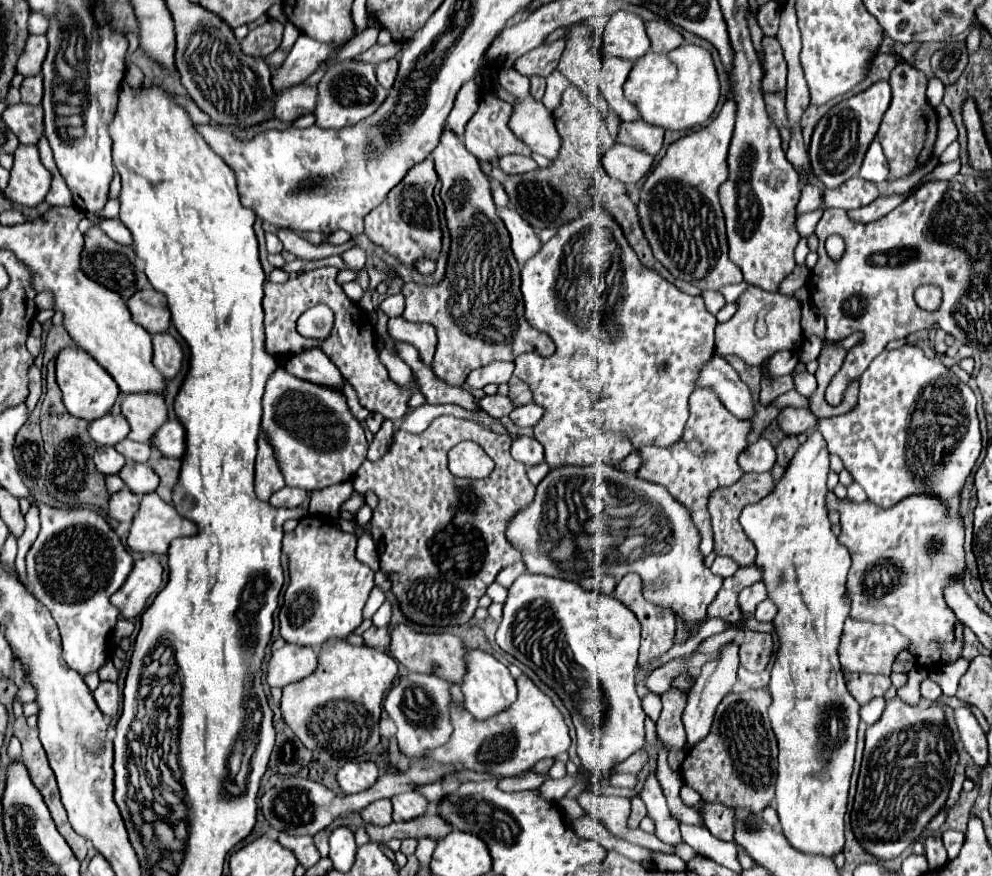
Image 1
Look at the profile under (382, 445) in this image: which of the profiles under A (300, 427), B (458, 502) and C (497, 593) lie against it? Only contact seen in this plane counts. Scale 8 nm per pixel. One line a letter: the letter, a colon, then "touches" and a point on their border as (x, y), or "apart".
A: touches (367, 452)
B: touches (386, 451)
C: apart

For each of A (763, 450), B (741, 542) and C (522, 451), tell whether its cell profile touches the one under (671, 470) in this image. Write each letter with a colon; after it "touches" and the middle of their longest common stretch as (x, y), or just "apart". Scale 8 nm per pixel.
A: touches (739, 456)
B: touches (708, 507)
C: apart

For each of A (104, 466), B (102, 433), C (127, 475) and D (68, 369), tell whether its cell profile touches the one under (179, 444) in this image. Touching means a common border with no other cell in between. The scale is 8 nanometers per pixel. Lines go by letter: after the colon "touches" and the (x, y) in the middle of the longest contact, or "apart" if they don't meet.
A: apart
B: apart
C: apart
D: apart

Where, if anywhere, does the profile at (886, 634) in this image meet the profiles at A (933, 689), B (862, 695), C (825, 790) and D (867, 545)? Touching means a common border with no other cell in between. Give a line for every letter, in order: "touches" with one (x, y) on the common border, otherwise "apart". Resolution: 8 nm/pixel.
A: apart
B: touches (868, 673)
C: touches (839, 642)
D: touches (883, 624)

